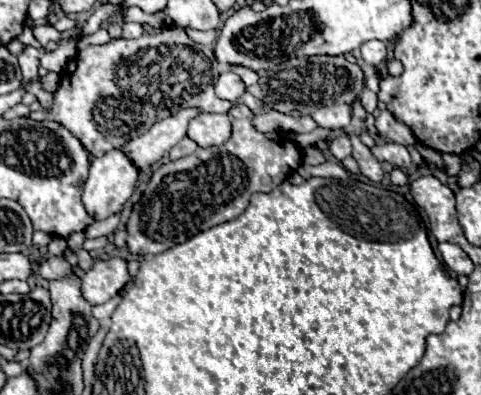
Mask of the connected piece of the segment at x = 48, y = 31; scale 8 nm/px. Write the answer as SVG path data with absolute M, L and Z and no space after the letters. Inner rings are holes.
M50 24L36 26L32 32L34 32L34 37L42 44L46 44L49 41L57 42L61 36L61 33Z

